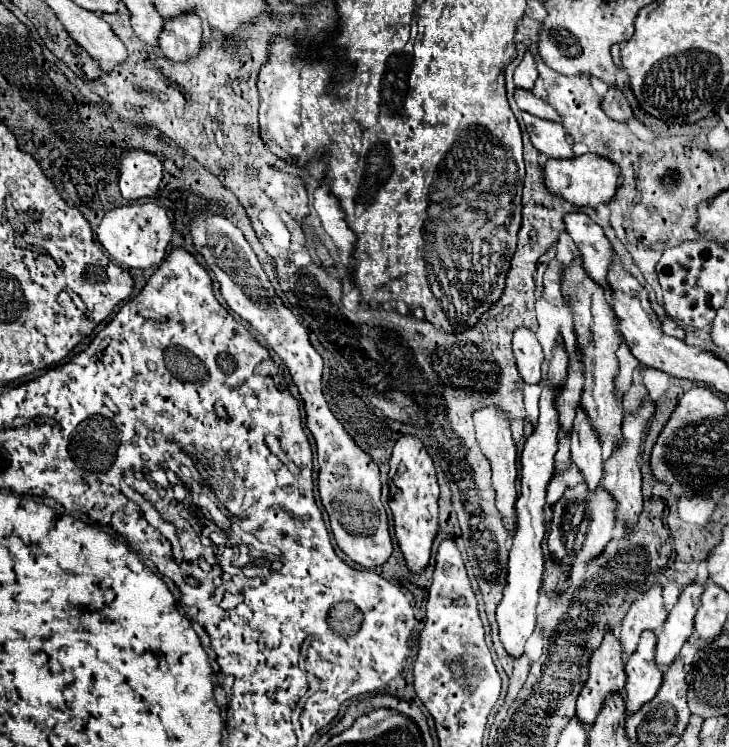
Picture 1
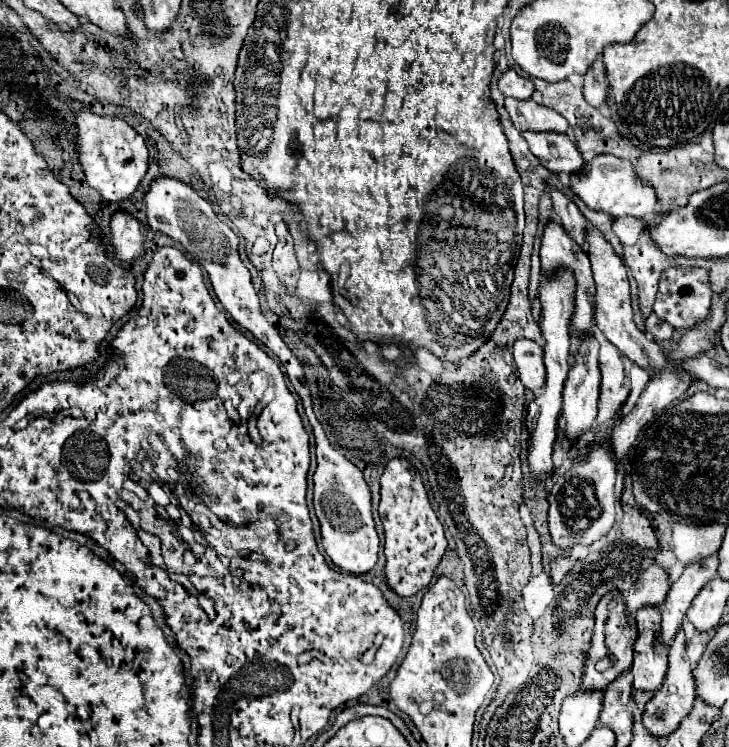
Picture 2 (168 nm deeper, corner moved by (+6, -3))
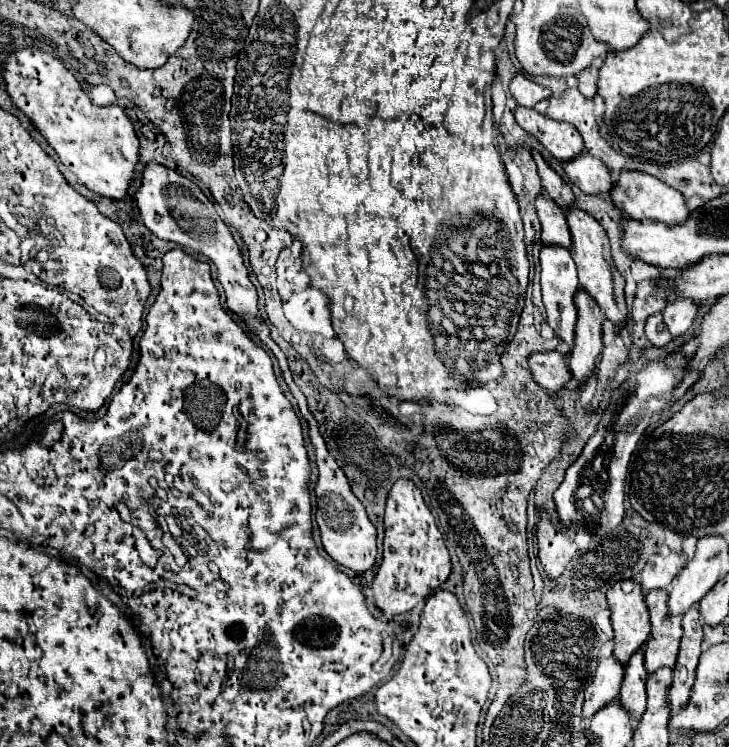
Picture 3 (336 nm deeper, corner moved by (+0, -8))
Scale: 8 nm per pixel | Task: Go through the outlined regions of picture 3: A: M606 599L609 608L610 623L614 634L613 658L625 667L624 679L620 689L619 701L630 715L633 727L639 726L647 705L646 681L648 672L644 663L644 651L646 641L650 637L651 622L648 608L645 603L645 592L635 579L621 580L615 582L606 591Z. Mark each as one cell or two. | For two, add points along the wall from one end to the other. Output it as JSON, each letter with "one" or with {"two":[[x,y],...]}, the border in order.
{"A":{"two":[[642,649],[638,649],[629,658],[626,666]]}}

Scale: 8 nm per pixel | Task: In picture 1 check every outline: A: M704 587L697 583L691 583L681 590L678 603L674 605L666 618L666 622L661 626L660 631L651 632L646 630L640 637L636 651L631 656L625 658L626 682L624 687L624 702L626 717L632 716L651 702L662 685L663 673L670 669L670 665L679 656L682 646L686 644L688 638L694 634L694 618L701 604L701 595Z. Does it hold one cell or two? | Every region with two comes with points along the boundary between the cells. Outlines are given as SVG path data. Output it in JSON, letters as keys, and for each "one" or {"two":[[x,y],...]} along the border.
{"A":{"two":[[656,634],[654,660],[655,664],[663,672]]}}

